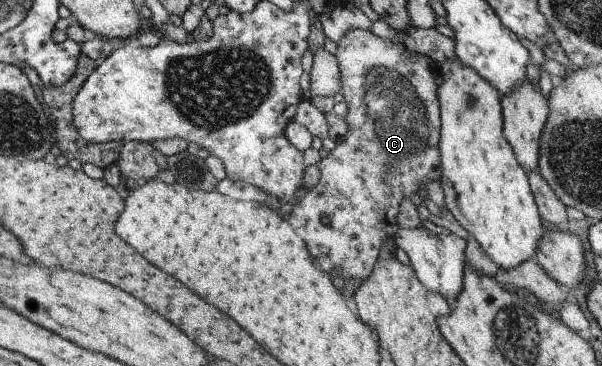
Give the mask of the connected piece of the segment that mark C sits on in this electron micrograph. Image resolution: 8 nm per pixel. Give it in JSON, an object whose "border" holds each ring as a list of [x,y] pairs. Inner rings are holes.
{"border":[[[353,28],[347,30],[336,43],[336,52],[334,56],[338,61],[338,68],[340,73],[340,86],[343,94],[343,102],[347,106],[347,113],[345,114],[344,122],[347,124],[348,132],[337,143],[336,147],[331,150],[325,158],[322,158],[316,163],[318,170],[320,170],[320,178],[318,182],[314,182],[314,186],[308,188],[305,194],[302,194],[300,200],[296,202],[291,212],[292,227],[296,230],[298,238],[306,238],[306,246],[310,246],[310,258],[316,260],[316,264],[322,270],[336,270],[342,272],[345,279],[357,278],[363,281],[373,269],[379,248],[381,244],[388,238],[389,235],[396,232],[397,214],[399,211],[399,204],[403,198],[410,198],[411,195],[416,194],[417,184],[422,182],[426,184],[427,180],[438,179],[440,176],[440,159],[438,150],[439,141],[439,102],[437,99],[436,85],[433,81],[433,64],[428,64],[428,60],[424,60],[422,56],[412,51],[410,44],[407,43],[393,43],[389,40],[382,40],[374,36],[369,30]]]}

